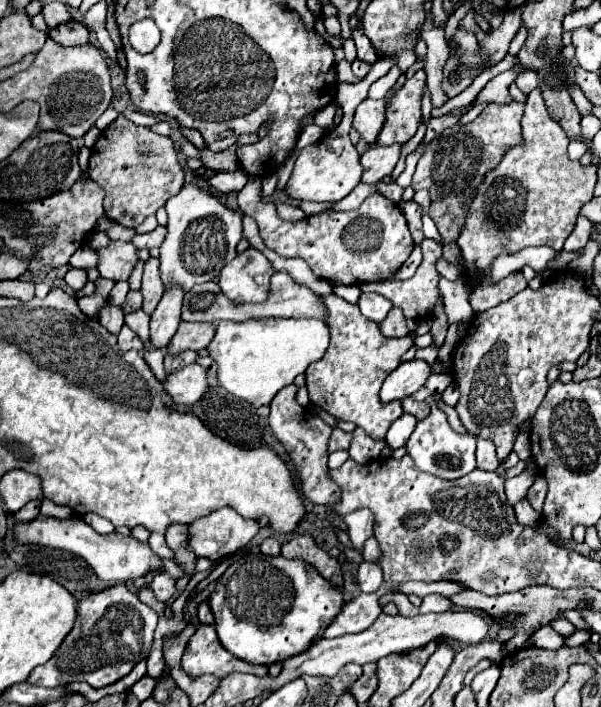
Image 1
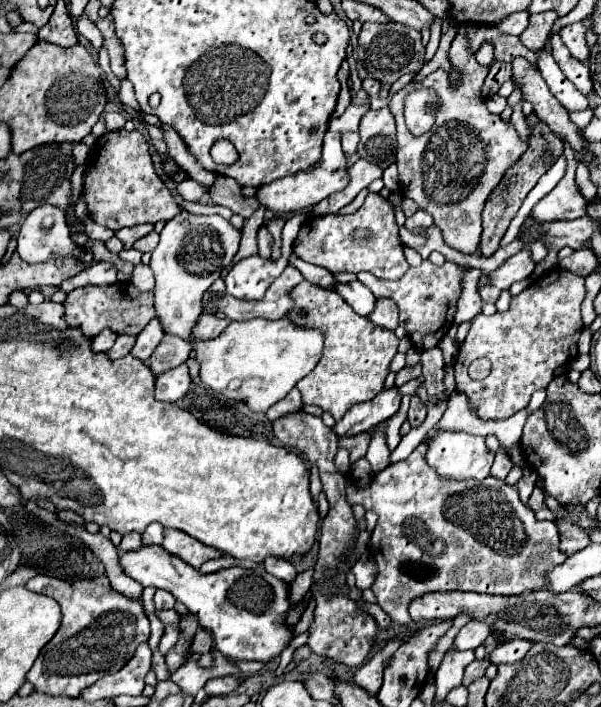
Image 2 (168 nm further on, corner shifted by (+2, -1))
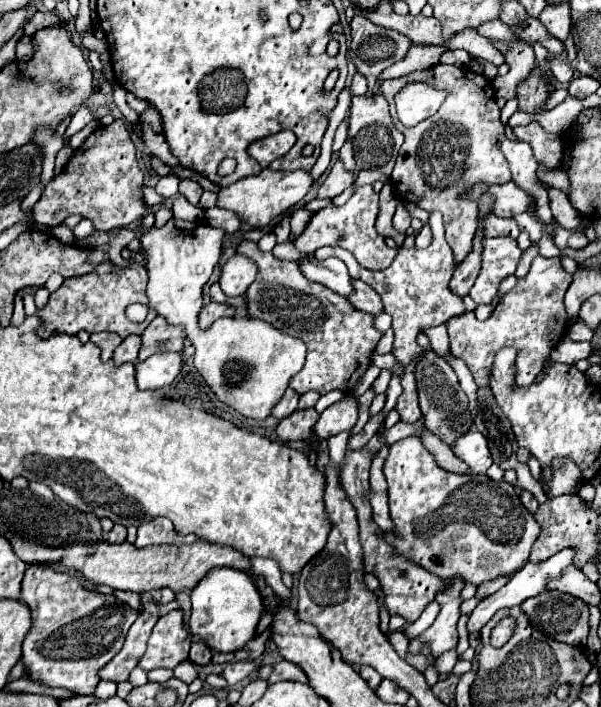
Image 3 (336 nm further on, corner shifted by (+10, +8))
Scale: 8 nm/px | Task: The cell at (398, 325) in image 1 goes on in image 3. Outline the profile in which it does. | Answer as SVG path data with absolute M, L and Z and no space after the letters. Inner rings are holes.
M355 278L351 284L353 284L353 292L347 296L347 302L351 306L355 306L357 310L363 310L363 312L369 312L369 314L381 314L383 312L381 300L377 298L377 292L369 284L355 280Z

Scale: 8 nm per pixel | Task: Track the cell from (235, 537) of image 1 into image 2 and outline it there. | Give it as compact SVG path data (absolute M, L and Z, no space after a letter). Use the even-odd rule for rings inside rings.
M165 529L165 539L163 539L161 547L165 551L169 551L171 555L177 555L179 559L183 559L185 563L189 563L195 569L199 569L209 559L223 557L221 551L207 547L201 541L193 539L191 535L187 535L183 531L177 531L177 529Z

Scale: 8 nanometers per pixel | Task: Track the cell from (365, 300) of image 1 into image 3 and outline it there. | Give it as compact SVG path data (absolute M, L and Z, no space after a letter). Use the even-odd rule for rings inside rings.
M311 258L299 262L299 268L307 276L307 280L319 282L341 296L347 296L351 290L351 276L347 272L347 266L339 258L327 258L327 260Z

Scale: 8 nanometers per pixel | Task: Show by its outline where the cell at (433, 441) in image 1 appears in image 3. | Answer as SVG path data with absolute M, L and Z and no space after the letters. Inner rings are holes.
M471 430L471 434L465 434L457 440L457 446L453 448L453 452L469 464L469 468L475 474L485 474L485 470L493 464L491 460L491 452L489 446L483 438L483 434L479 434L477 430Z

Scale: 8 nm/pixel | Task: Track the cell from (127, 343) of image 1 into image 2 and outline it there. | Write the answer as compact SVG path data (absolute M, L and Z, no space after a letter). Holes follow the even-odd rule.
M119 335L115 345L107 351L107 355L109 355L109 359L121 359L131 351L133 345L135 345L135 337L133 335Z

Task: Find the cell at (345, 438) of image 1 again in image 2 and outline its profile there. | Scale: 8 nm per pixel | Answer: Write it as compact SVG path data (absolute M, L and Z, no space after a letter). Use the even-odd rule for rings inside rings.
M361 433L355 435L355 437L341 437L339 447L349 451L351 461L357 461L357 459L361 459L365 455L365 451L369 447L369 437L363 437Z

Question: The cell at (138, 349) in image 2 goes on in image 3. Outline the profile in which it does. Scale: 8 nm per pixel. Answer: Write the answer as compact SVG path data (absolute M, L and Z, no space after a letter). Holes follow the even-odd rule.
M133 336L133 338L125 338L119 348L113 352L113 362L115 366L121 366L125 362L137 362L137 352L139 352L139 346L141 346L141 338L139 336Z

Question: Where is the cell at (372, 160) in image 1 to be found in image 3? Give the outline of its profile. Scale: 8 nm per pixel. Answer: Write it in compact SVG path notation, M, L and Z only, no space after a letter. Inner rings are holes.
M337 160L331 168L331 172L327 174L325 182L319 186L319 198L335 198L339 196L345 188L349 188L353 182L353 174L349 174L343 164Z

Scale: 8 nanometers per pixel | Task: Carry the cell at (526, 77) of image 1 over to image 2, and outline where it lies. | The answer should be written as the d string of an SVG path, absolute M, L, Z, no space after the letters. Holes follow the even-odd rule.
M517 104L513 108L511 122L513 123L515 129L519 131L519 135L521 135L523 139L529 139L529 135L527 135L527 123L525 121L525 116L522 112L522 104Z

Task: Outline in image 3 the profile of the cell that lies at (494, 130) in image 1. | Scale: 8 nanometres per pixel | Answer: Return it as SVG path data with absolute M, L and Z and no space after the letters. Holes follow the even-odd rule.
M437 64L429 70L411 72L401 78L383 82L383 96L391 104L391 118L397 130L405 136L399 150L397 164L391 174L391 182L405 202L413 202L427 212L441 212L445 224L445 240L453 250L455 264L461 264L473 250L473 238L477 230L477 204L461 198L473 182L509 182L511 172L505 156L501 154L501 140L505 140L505 128L499 120L499 106L491 82L483 74L475 74L469 68L457 68L447 64ZM425 82L437 90L445 90L447 98L439 112L423 120L413 128L405 128L395 112L395 92L405 84Z

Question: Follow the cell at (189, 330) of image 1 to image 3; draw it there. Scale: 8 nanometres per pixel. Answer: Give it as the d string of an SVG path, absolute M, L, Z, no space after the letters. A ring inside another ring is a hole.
M207 304L203 306L201 314L199 314L199 326L205 330L209 328L215 320L223 318L223 316L235 316L237 314L237 308L235 306L227 306L227 304Z

